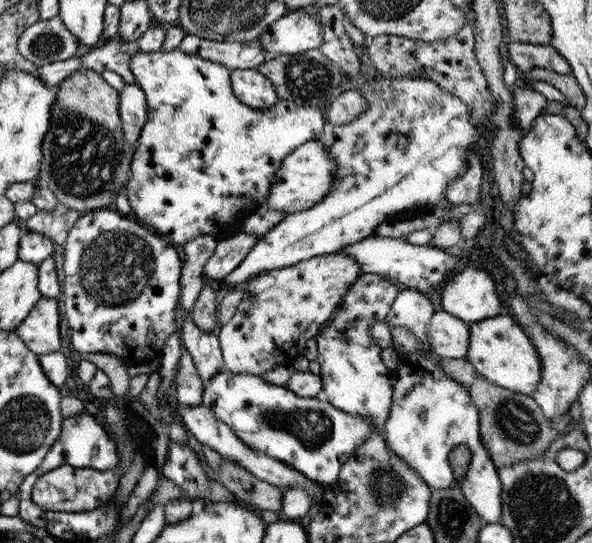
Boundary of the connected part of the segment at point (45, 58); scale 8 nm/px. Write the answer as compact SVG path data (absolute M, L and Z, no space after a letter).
M59 16L38 20L26 28L18 39L17 45L20 55L32 61L37 68L76 57L84 51Z

